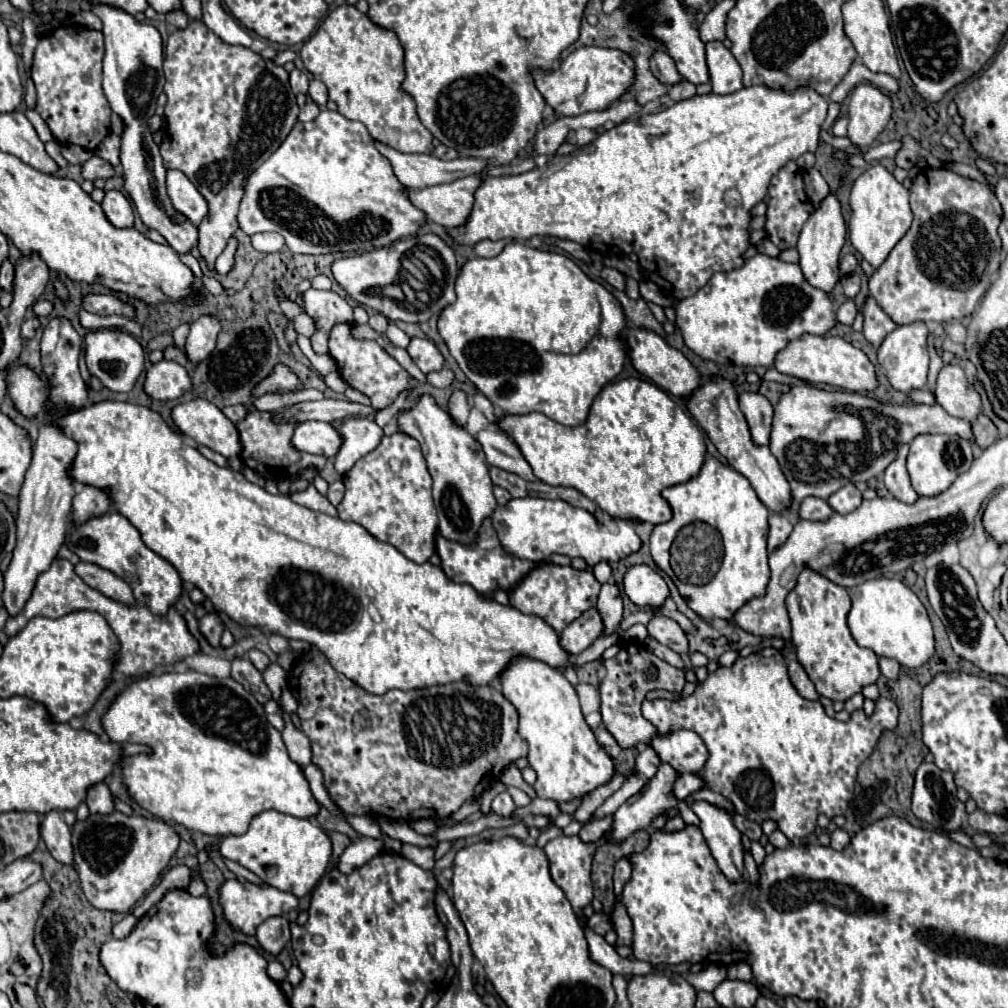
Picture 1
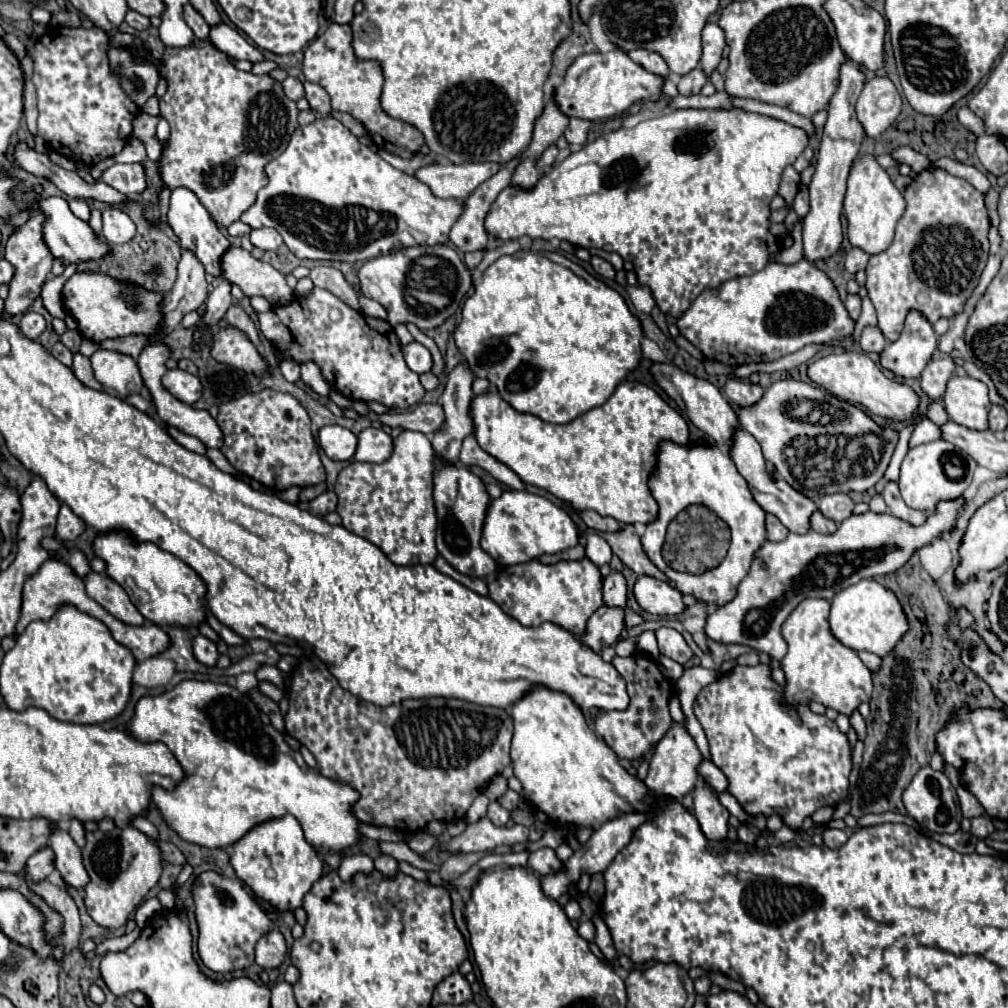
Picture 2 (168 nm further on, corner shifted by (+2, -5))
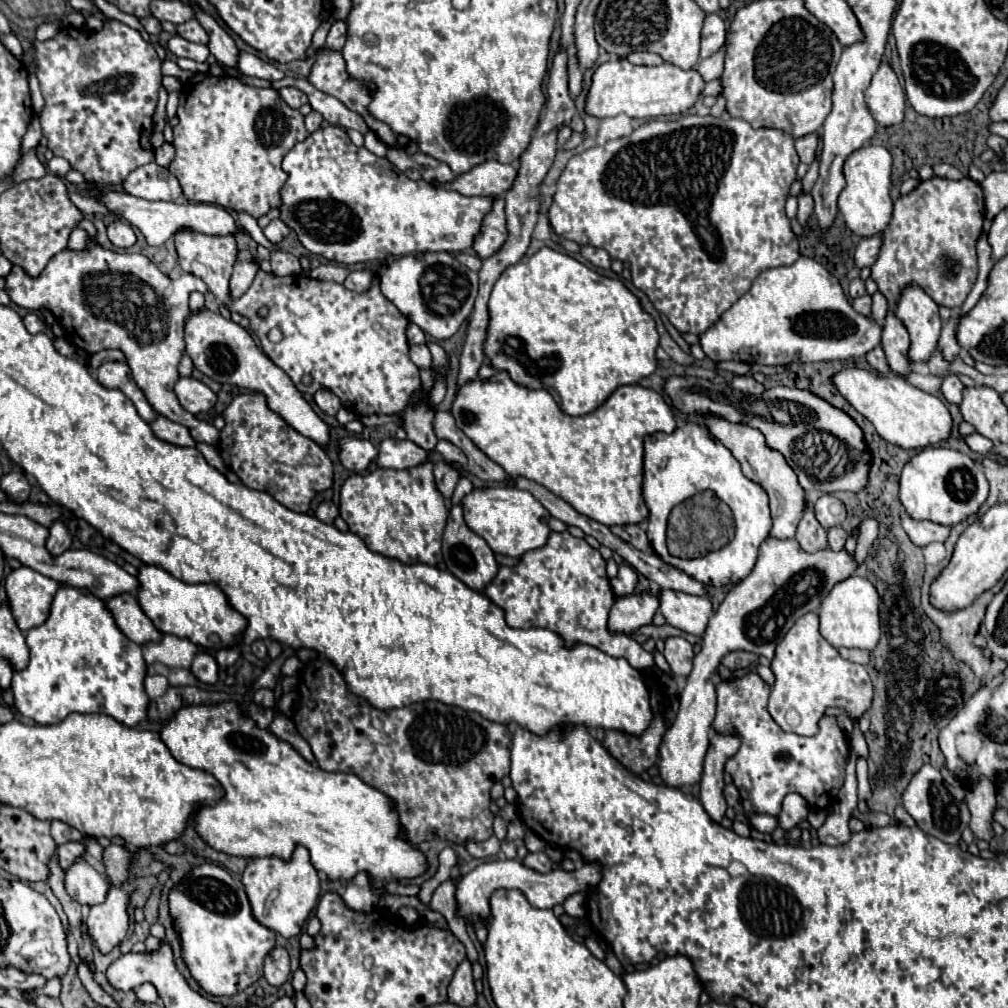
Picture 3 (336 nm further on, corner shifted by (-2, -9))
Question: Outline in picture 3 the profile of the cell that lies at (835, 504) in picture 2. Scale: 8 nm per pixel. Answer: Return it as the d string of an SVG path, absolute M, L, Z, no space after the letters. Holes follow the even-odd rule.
M833 495L819 497L817 503L813 505L813 513L817 515L817 521L821 523L823 529L839 527L845 521L845 517L847 517L845 505L837 497L833 497Z

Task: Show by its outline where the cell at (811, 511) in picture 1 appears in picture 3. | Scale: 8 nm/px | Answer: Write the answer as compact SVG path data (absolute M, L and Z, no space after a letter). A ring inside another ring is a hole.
M843 527L829 529L829 547L833 551L841 551L845 547L845 541L847 541L847 533L843 531Z

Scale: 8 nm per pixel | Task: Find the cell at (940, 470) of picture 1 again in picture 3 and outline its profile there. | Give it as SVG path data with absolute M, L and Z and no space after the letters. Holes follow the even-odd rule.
M925 447L905 467L899 479L899 499L911 519L927 519L939 525L957 525L971 515L977 515L979 507L989 495L989 483L983 475L983 467L967 453L947 447Z

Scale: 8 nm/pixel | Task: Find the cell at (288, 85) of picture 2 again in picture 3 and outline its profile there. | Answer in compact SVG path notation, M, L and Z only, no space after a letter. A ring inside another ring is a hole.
M283 87L283 89L279 89L279 95L281 95L283 101L285 101L289 107L293 107L293 109L299 109L301 105L307 103L307 95L301 93L301 91L295 89L295 87Z

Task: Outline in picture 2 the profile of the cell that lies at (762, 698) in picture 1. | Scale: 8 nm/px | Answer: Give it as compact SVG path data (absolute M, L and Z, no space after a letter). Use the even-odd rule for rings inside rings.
M759 663L755 667L737 665L729 673L723 673L717 681L703 687L695 699L695 717L705 729L711 761L721 767L729 779L727 791L739 801L747 815L779 815L783 823L797 831L801 829L805 817L821 807L837 807L847 801L849 775L853 769L851 745L845 733L839 731L835 721L825 715L813 713L809 707L797 707L799 721L787 713L781 699L781 687L771 679L771 667Z

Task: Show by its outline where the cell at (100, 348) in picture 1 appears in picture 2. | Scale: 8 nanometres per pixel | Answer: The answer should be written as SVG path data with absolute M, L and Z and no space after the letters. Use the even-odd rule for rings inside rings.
M97 349L91 355L95 379L111 393L127 397L143 389L143 379L133 357L121 355L119 351Z

